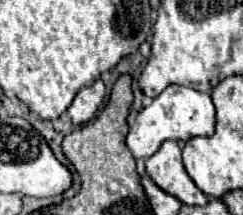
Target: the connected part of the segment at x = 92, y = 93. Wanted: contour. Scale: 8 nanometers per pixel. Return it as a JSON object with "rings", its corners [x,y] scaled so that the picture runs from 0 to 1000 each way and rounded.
{"rings":[[[395,372],[370,409],[337,409],[313,437],[305,474],[288,484],[288,502],[272,521],[296,558],[296,577],[354,577],[395,540],[420,474],[428,474],[428,381]]]}

